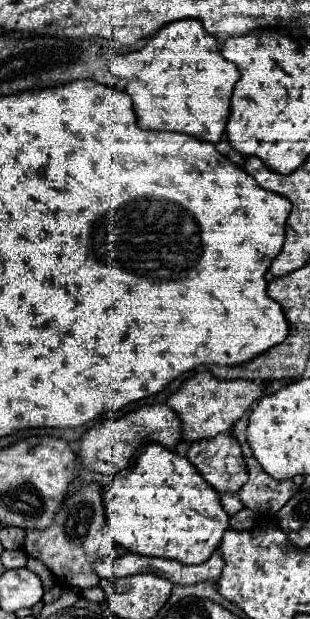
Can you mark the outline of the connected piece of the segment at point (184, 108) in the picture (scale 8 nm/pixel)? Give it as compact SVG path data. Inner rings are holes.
M195 20L171 22L171 26L163 26L141 50L127 52L113 56L109 62L109 70L117 78L127 80L125 92L133 100L133 108L137 114L137 124L143 130L169 130L169 132L183 132L197 136L205 142L219 142L221 134L225 132L225 124L229 118L229 100L239 80L239 70L233 62L225 60L219 50L219 42L215 36L207 34L203 26Z

